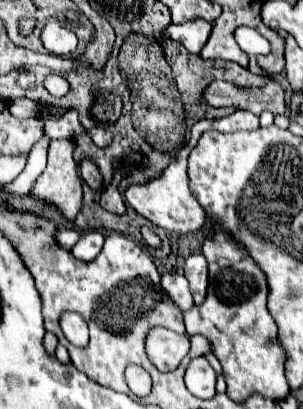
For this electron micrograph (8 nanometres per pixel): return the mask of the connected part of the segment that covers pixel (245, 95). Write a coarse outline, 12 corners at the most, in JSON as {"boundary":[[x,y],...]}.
{"boundary":[[215,80],[203,100],[215,108],[287,114],[277,82],[235,86]]}

